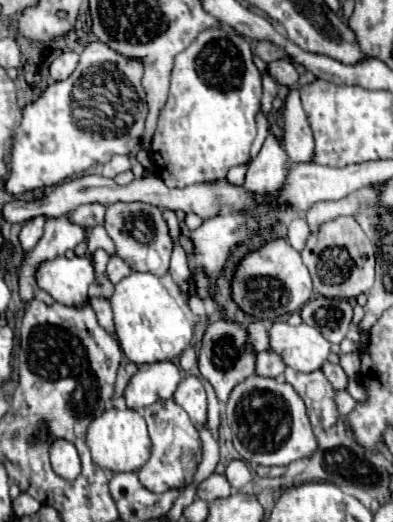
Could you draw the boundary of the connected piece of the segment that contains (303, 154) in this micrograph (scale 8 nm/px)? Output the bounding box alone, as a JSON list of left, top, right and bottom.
[284,88,314,164]

